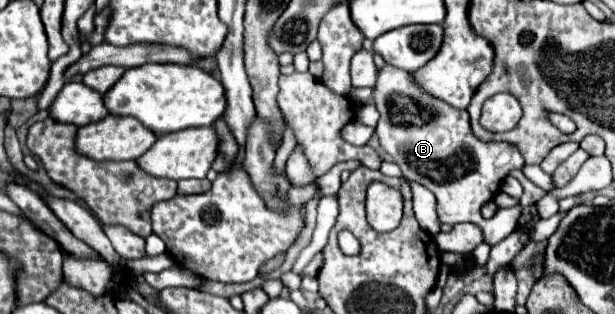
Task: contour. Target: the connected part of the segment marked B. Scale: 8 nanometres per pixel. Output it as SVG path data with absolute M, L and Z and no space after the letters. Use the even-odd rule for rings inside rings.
M389 64L379 70L373 102L381 114L377 126L381 148L395 160L407 180L417 182L435 194L441 222L473 222L481 228L483 242L489 246L495 246L517 228L521 210L497 210L493 220L485 220L481 216L481 206L493 200L507 172L521 168L525 162L513 144L477 140L471 130L467 110L457 110L443 100L421 92L413 82L411 72ZM421 110L427 110L427 120L419 120Z

